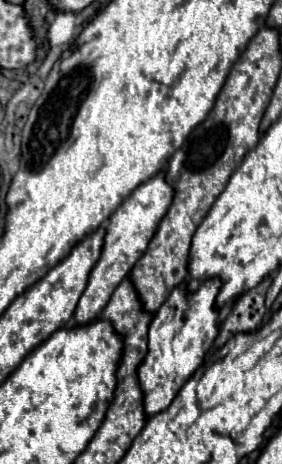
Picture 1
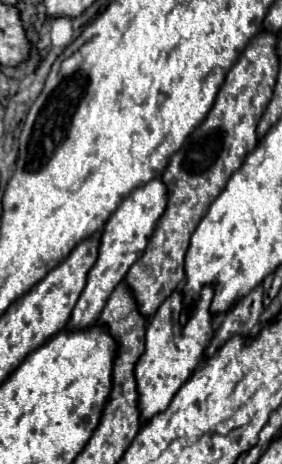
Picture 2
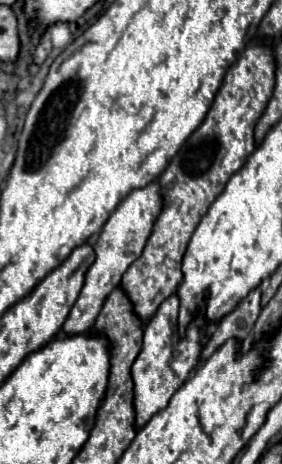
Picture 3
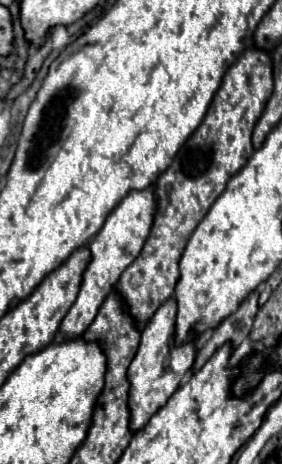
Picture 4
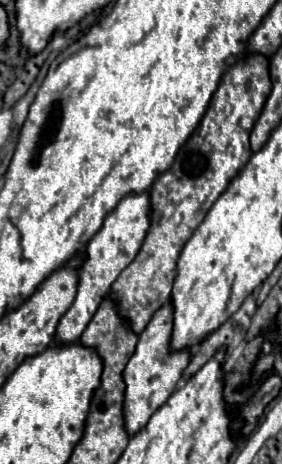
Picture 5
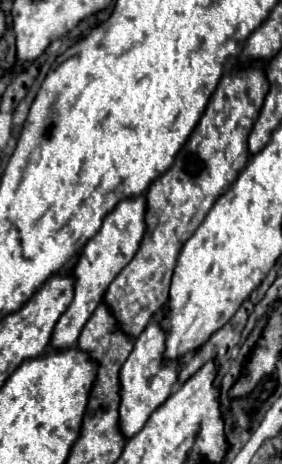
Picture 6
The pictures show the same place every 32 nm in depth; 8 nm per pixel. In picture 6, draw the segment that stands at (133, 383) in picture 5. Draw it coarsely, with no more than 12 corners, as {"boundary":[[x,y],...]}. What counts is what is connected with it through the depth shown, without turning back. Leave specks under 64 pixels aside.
{"boundary":[[156,314],[122,364],[118,428],[132,438],[172,394]]}

